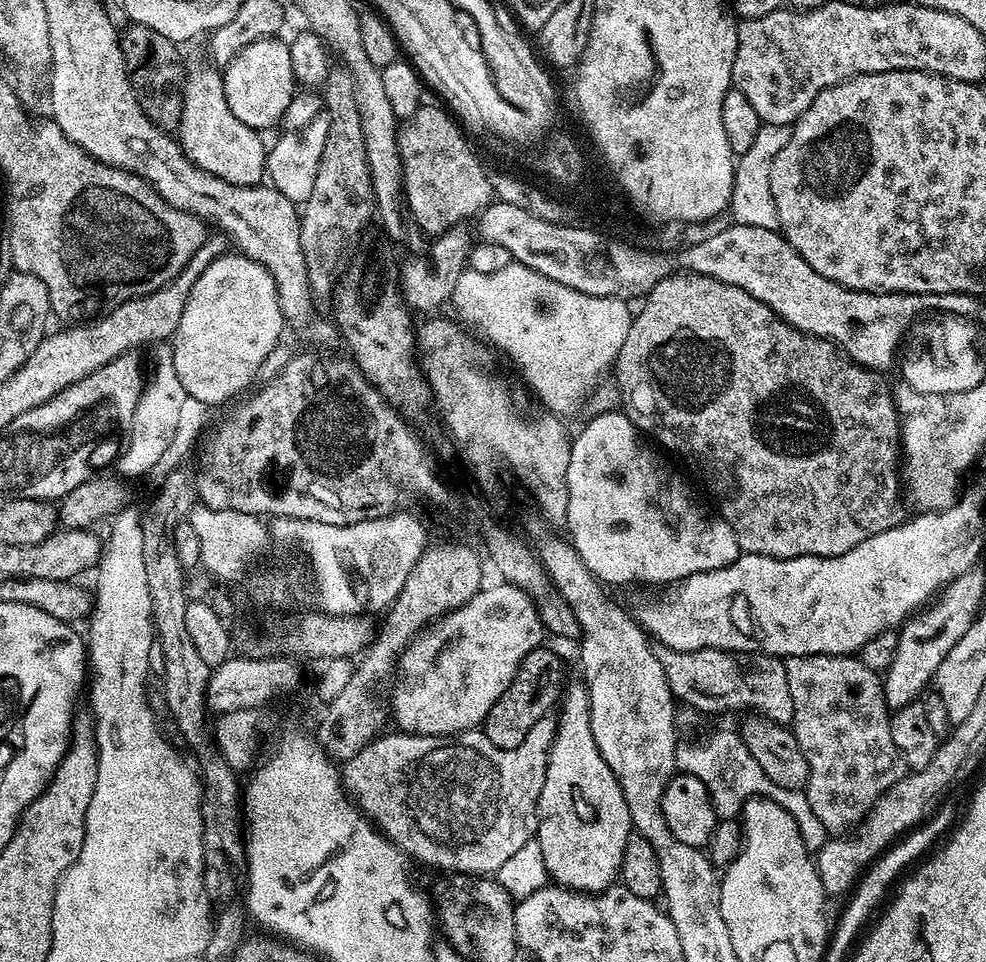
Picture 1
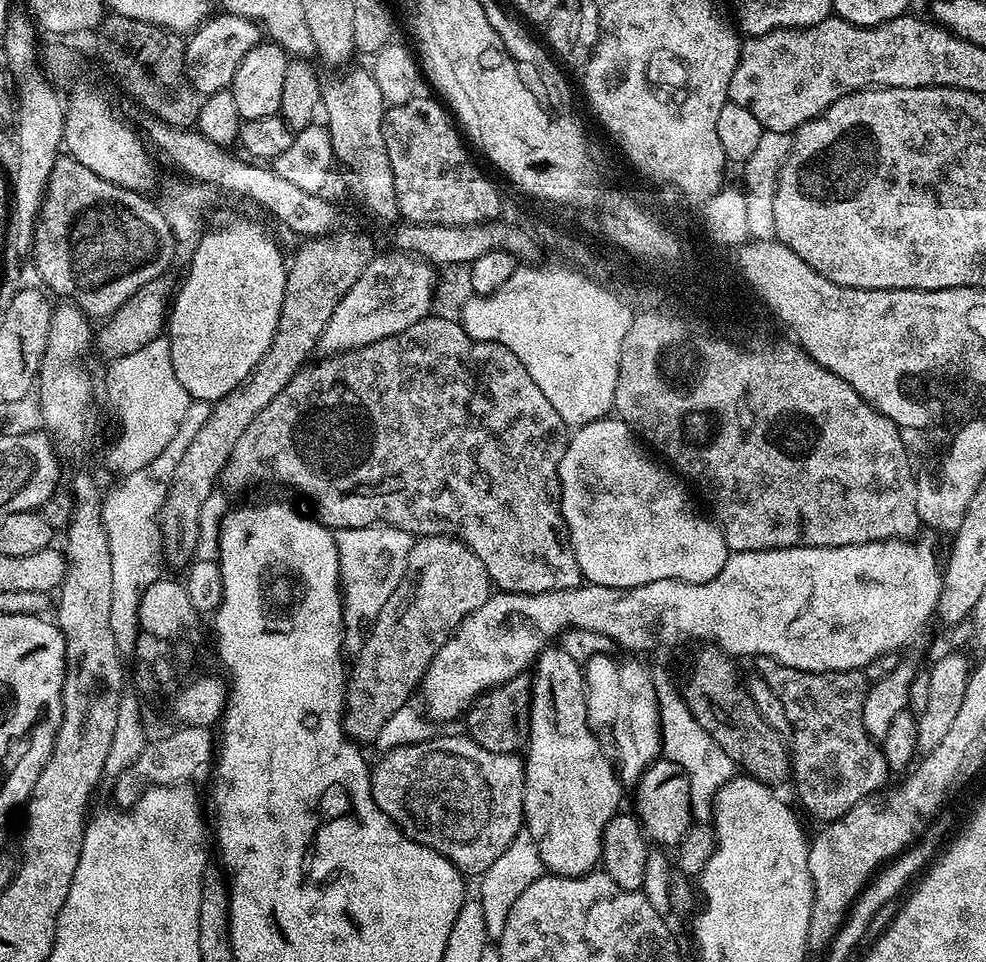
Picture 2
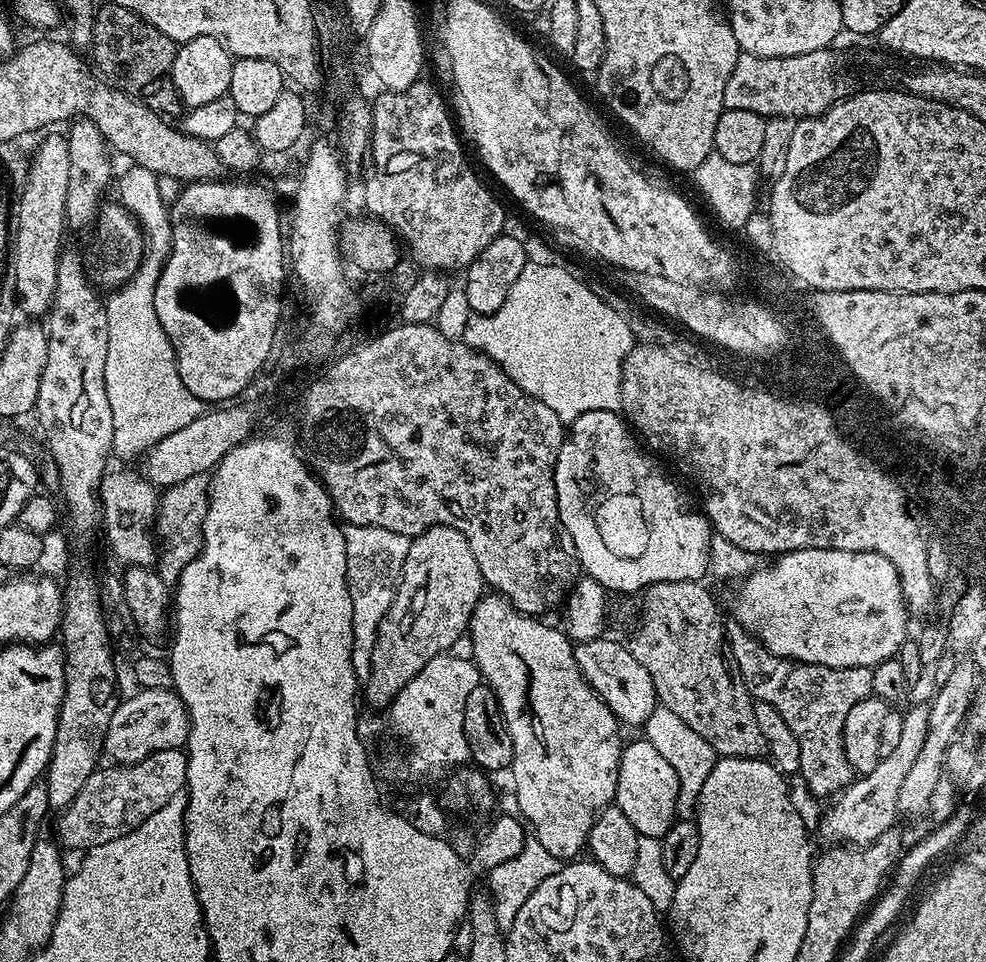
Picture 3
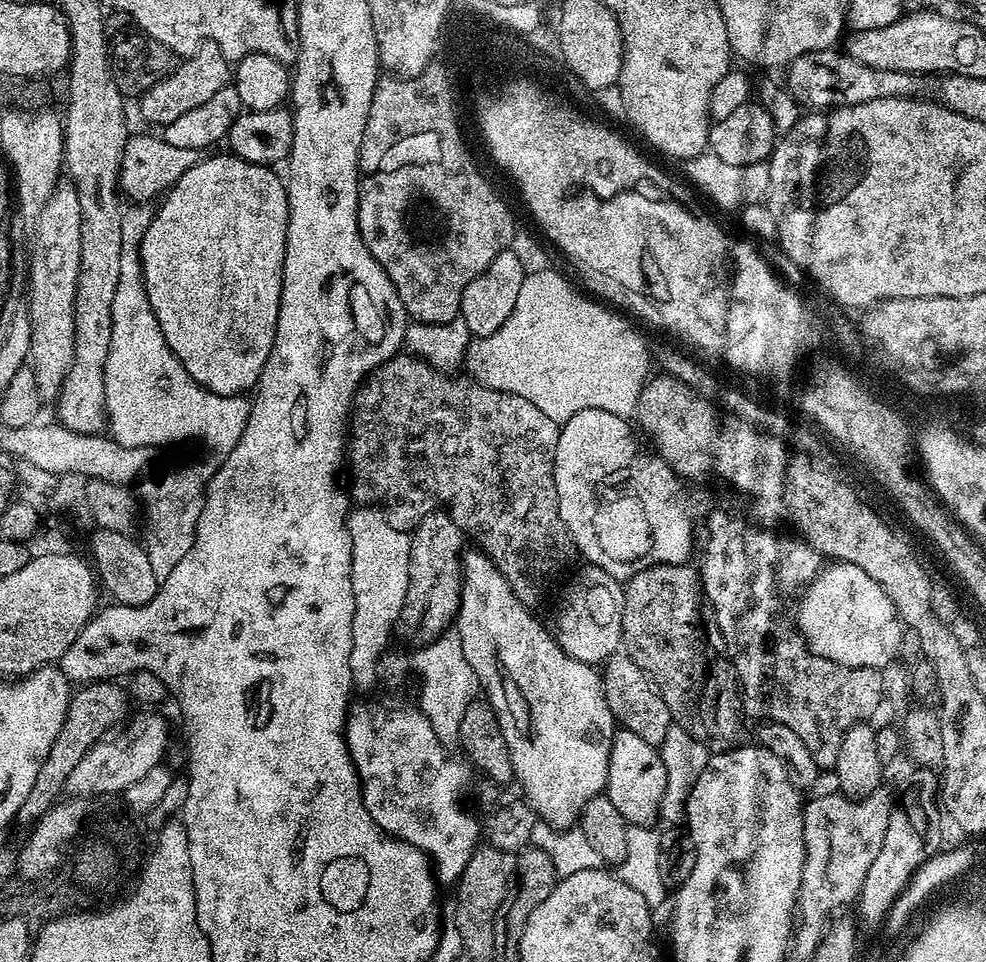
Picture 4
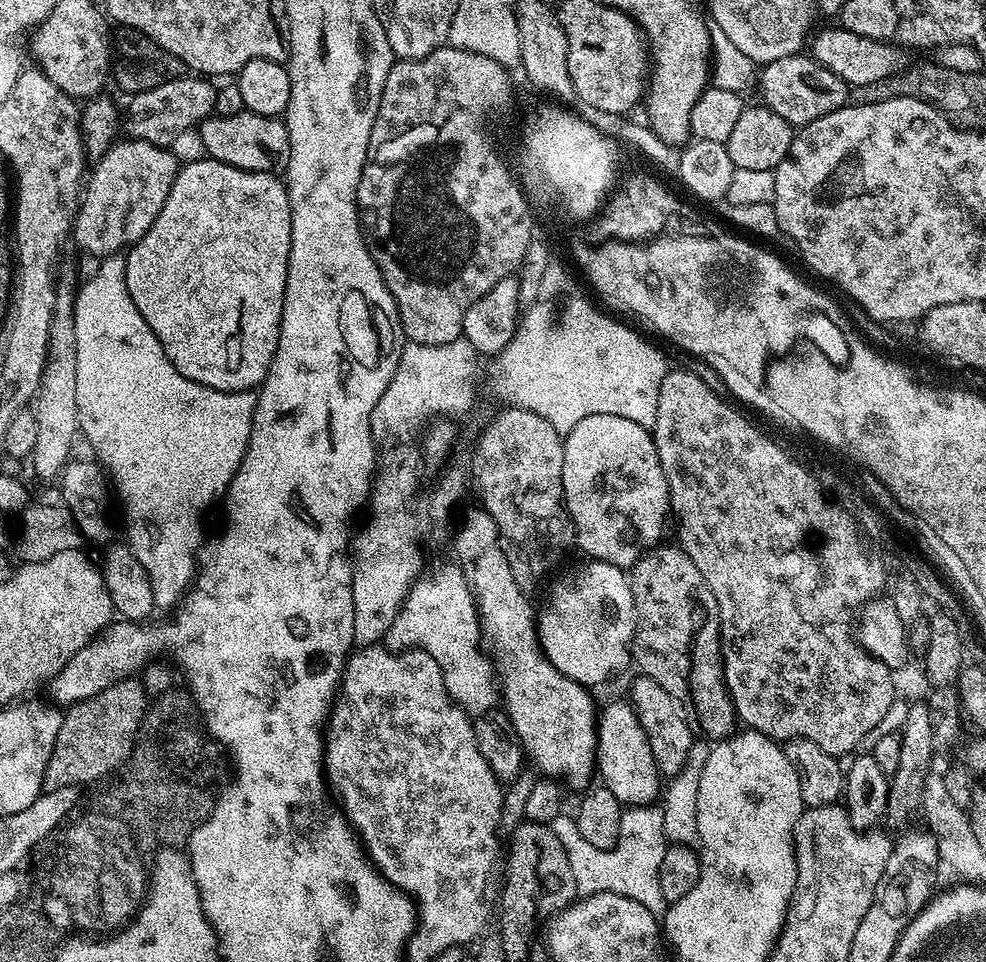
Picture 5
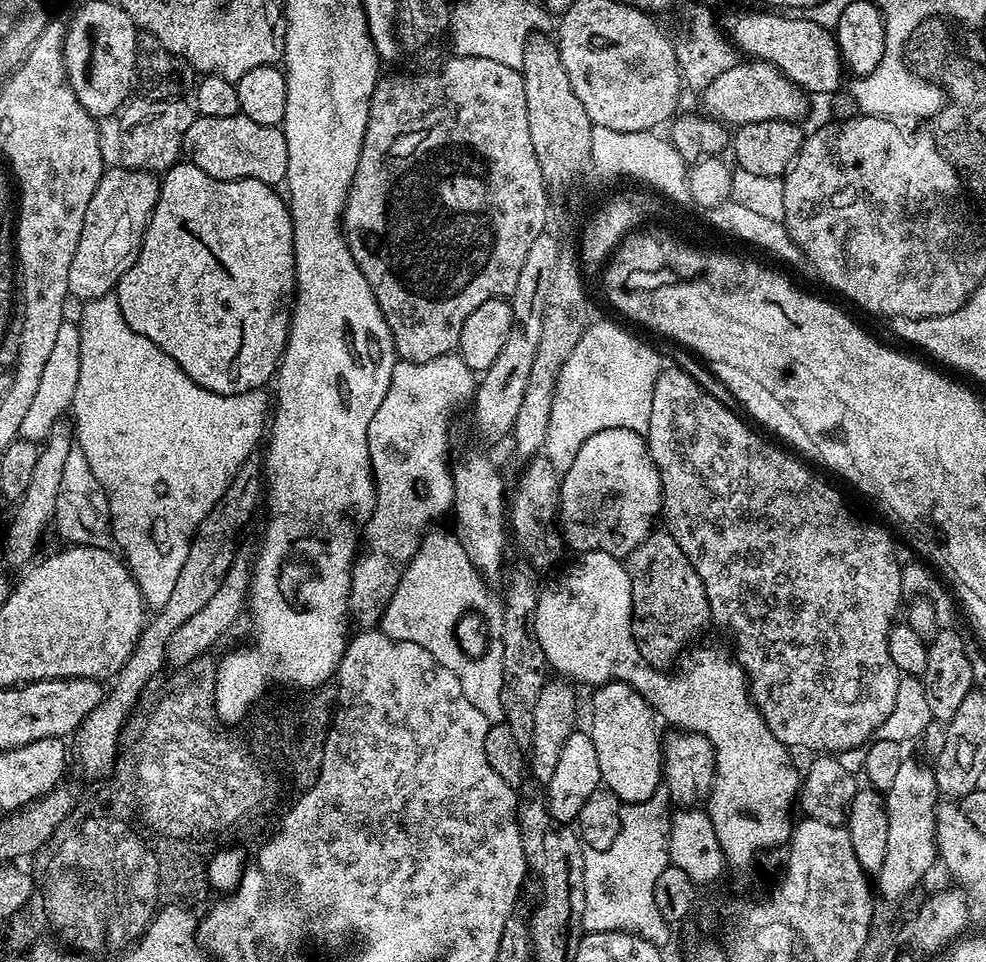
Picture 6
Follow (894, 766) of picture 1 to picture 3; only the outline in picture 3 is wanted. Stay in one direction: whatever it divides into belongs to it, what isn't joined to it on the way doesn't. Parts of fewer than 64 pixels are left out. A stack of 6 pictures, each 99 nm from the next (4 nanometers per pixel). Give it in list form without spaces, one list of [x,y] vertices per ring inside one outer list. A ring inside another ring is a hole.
[[[735,622],[727,625],[726,639],[728,650],[732,654],[732,663],[740,672],[742,682],[748,688],[753,701],[774,706],[774,710],[778,710],[778,714],[782,714],[786,726],[790,726],[790,730],[794,730],[794,738],[798,738],[799,779],[804,779],[805,786],[816,796],[832,798],[843,792],[854,779],[854,773],[844,749],[846,714],[850,714],[850,709],[858,702],[873,695],[872,669],[827,668],[817,664],[803,664],[797,660],[787,660],[774,655],[764,643],[745,632],[744,627]]]

